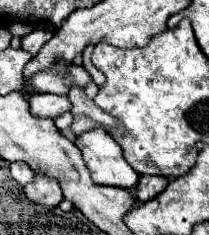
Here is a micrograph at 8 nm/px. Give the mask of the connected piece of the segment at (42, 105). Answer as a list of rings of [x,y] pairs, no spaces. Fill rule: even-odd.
[[[32,94],[30,96],[30,112],[40,118],[56,118],[72,108],[68,96],[56,94]]]

